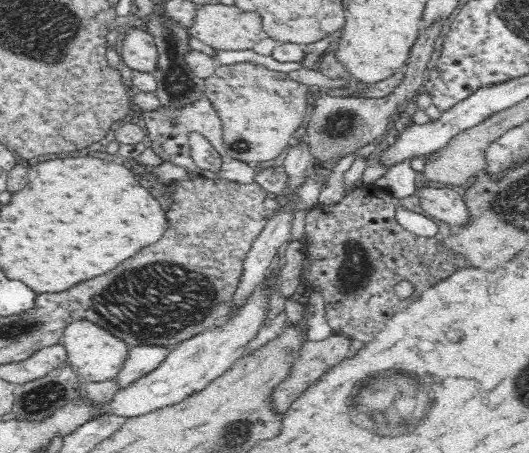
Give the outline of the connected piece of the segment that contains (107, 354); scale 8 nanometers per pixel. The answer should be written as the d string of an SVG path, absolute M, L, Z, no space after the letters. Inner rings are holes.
M79 320L67 326L63 332L61 344L66 350L69 365L80 376L83 383L114 380L121 365L127 360L129 350L129 346L111 335L111 332L87 320Z

